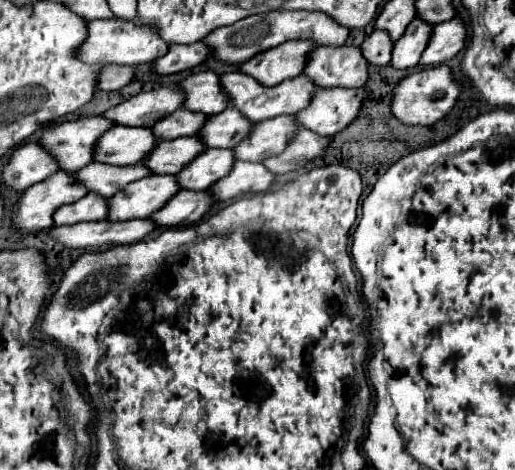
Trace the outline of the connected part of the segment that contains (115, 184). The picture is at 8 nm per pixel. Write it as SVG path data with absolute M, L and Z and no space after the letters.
M92 162L86 168L78 170L78 174L74 176L80 180L80 184L92 188L92 192L110 198L116 192L122 192L128 184L152 176L152 172L142 162L134 166L110 166L102 162Z

